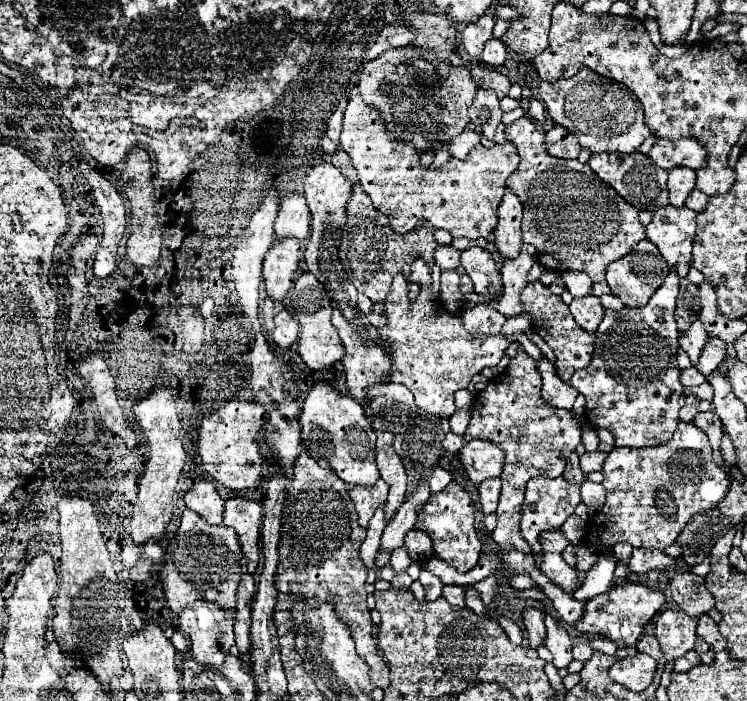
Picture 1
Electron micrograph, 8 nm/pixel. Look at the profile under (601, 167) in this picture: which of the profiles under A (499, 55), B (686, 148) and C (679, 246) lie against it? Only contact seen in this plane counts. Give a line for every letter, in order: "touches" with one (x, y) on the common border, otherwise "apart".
A: apart
B: touches (657, 163)
C: touches (660, 207)

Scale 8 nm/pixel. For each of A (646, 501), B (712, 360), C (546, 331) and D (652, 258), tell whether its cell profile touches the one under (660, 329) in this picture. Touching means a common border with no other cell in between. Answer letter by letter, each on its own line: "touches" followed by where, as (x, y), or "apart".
A: touches (650, 446)
B: apart
C: touches (589, 360)
D: touches (653, 294)

